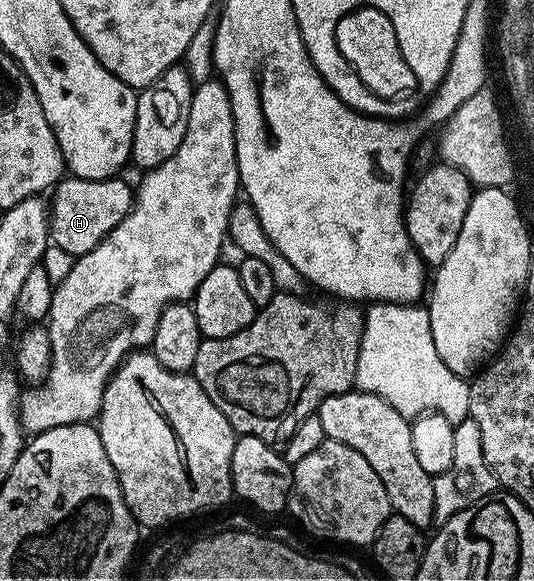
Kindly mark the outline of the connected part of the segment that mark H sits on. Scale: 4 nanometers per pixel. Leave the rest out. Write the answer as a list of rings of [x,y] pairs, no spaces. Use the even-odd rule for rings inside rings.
[[[70,175],[64,176],[58,185],[54,186],[49,197],[49,241],[50,244],[61,247],[72,257],[80,257],[97,243],[101,243],[129,215],[133,200],[132,186],[122,181],[122,176],[116,175],[109,179],[81,179]]]

